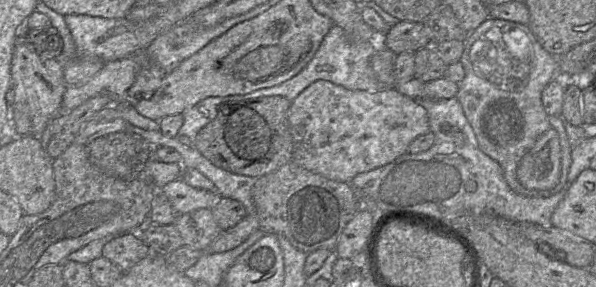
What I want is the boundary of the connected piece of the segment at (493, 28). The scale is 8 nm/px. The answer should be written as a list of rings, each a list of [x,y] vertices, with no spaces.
[[[487,18],[464,40],[459,62],[465,75],[459,83],[456,98],[462,105],[481,151],[501,166],[505,180],[512,190],[515,188],[531,196],[551,196],[552,190],[530,190],[523,187],[516,172],[520,160],[534,146],[538,137],[552,128],[541,95],[558,73],[558,58],[541,46],[528,25]]]

